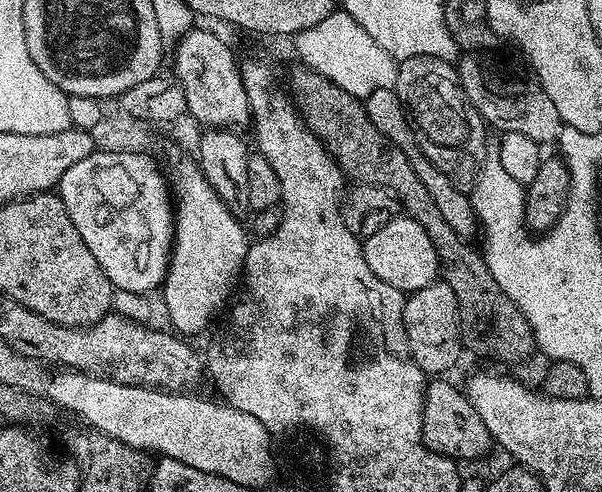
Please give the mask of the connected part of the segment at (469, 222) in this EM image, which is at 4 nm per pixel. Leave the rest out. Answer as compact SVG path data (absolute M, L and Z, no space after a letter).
M393 87L376 89L376 93L369 95L364 102L368 117L372 117L372 125L376 125L376 129L380 129L380 133L384 133L384 137L388 137L388 141L398 147L400 153L404 153L404 157L408 157L412 169L416 169L416 177L420 177L420 181L424 181L424 189L428 189L428 193L432 193L432 201L436 201L436 209L440 209L440 217L444 217L444 221L448 221L448 225L452 225L454 232L463 237L470 237L474 230L479 230L478 216L474 214L470 195L462 192L465 190L459 184L444 173L440 173L436 169L436 165L432 165L432 161L428 161L428 157L424 157L418 139L414 135L414 129L410 126L410 116L406 114L398 92Z

